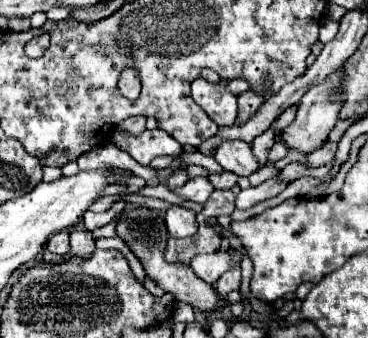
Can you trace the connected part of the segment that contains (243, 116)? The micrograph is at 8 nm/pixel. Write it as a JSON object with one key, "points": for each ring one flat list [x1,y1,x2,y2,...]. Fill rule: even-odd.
{"points":[[246,90,244,94,238,96,238,104,240,104,240,114,236,118,236,124,244,124,264,102,262,96,256,96,256,90],[256,108,256,110,254,110]]}

